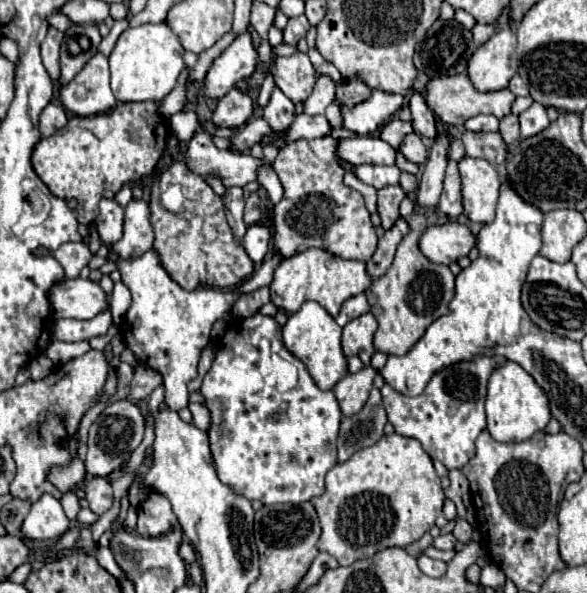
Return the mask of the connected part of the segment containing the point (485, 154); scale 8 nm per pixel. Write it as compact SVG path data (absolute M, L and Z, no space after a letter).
M466 131L462 141L464 141L468 157L486 159L492 165L502 165L506 161L508 145L502 141L500 133L472 133L472 131Z

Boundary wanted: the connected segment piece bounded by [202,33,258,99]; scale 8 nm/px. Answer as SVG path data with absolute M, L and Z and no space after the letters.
M250 33L240 35L234 43L216 57L206 73L202 93L206 99L224 97L240 79L250 77L256 69L258 53L252 45Z

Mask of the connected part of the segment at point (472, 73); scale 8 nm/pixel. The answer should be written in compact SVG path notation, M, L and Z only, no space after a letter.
M512 27L498 29L468 61L468 77L478 91L506 89L516 73L518 57Z

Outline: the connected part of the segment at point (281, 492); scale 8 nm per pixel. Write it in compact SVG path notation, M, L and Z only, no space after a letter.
M256 313L248 319L242 319L238 325L230 327L222 337L222 345L216 353L214 365L206 373L200 387L200 393L206 399L206 407L212 407L212 429L208 429L208 435L220 481L230 485L246 499L258 499L264 505L302 503L324 493L324 475L336 465L336 437L342 419L342 411L334 393L318 389L304 363L284 347L278 349L278 355L290 361L292 365L296 363L298 385L290 391L280 393L264 383L268 375L272 345L280 339L280 325L274 321L274 317Z

